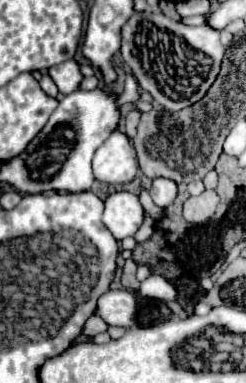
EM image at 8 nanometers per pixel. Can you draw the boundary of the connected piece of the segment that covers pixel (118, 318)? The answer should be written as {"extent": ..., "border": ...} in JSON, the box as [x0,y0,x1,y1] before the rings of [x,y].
{"extent":[96,290,136,326],"border":[[[108,290],[98,298],[96,314],[108,326],[130,326],[136,316],[136,296],[128,290]]]}

